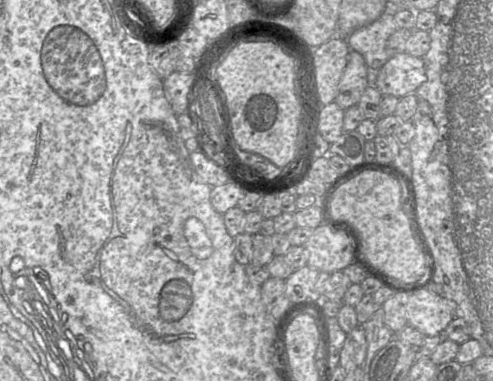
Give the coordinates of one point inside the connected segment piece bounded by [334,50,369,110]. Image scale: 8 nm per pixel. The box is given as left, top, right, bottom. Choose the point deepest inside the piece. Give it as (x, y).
(354, 82)

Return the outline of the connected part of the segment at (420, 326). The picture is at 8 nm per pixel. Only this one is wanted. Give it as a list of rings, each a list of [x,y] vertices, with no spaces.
[[[427,289],[409,294],[407,303],[408,325],[425,336],[443,334],[456,317],[456,303]]]

